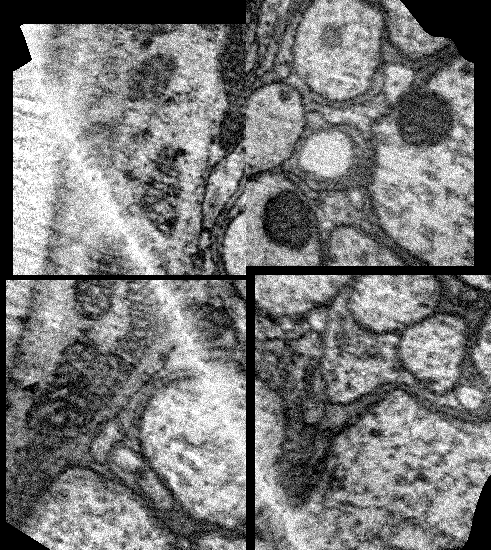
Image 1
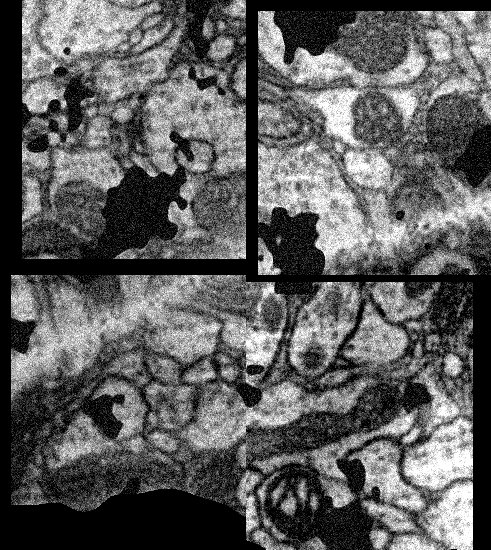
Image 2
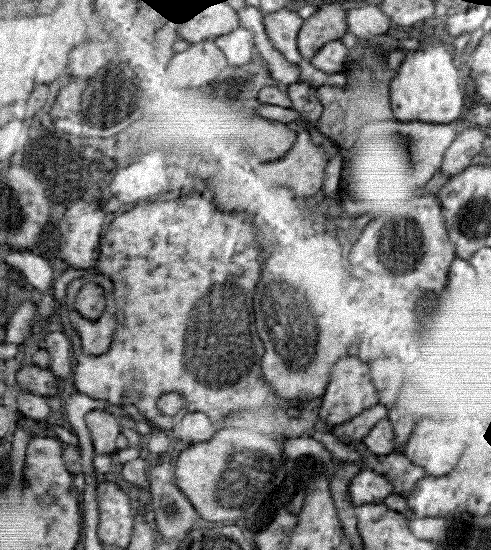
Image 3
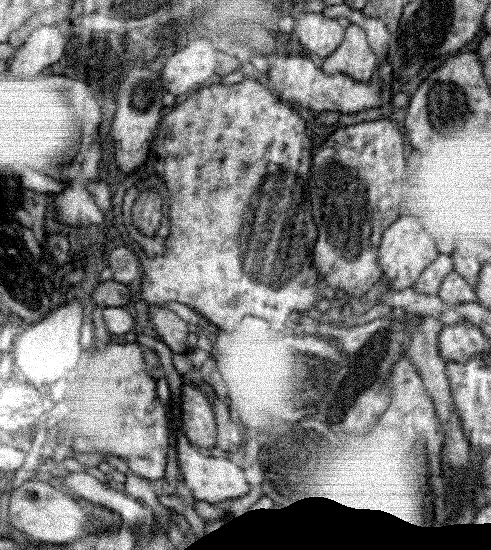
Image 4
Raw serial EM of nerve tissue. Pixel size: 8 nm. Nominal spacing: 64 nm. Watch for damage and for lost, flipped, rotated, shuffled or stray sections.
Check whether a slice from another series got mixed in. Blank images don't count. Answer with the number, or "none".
1

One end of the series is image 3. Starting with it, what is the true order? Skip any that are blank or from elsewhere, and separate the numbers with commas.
3, 4, 2

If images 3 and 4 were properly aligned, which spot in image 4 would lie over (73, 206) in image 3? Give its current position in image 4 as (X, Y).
(121, 109)

